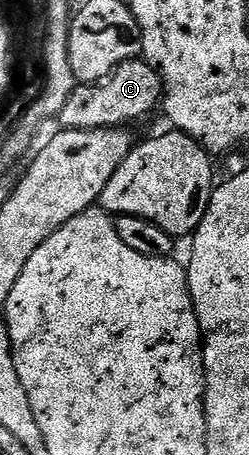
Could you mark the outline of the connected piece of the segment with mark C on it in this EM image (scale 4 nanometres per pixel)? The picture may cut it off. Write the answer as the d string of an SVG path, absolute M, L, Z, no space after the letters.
M130 59L117 65L117 69L113 69L113 73L109 73L109 77L101 81L76 85L73 93L69 93L69 101L65 101L61 113L57 116L58 126L68 131L126 128L131 125L127 123L135 123L138 119L145 118L154 107L156 110L160 106L163 89L161 77L148 65L146 59Z

